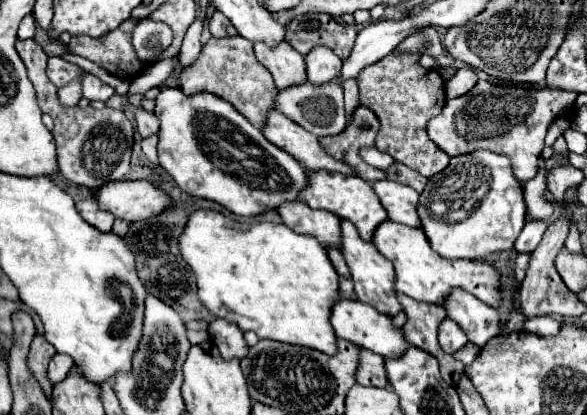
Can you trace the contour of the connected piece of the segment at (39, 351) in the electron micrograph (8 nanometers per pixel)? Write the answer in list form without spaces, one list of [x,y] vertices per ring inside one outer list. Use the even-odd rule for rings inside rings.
[[[36,333],[30,345],[30,353],[28,353],[28,367],[48,397],[52,397],[52,383],[48,381],[46,367],[54,355],[56,355],[56,349],[40,333]]]

